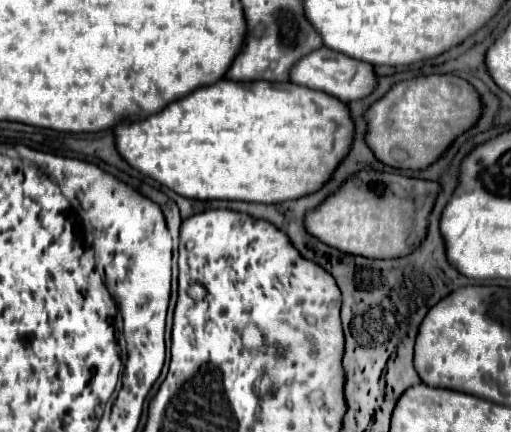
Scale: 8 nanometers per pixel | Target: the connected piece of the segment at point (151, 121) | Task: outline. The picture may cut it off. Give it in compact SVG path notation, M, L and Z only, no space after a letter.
M220 79L212 85L206 85L206 87L200 87L196 89L194 93L178 99L178 101L172 101L168 107L164 107L162 111L142 119L142 121L120 121L118 127L112 129L114 131L114 141L116 141L116 151L118 155L136 171L140 171L142 175L146 177L152 177L154 181L158 181L160 185L176 191L178 195L182 197L188 197L188 199L200 199L200 201L206 201L206 199L226 199L226 201L254 201L254 203L282 203L282 201L288 201L288 199L298 199L300 195L308 195L308 193L314 193L318 191L332 175L332 171L336 169L336 165L340 163L340 159L348 153L350 149L350 143L352 143L352 131L354 131L354 125L348 117L348 107L322 93L322 91L314 91L314 89L308 89L308 87L302 87L302 85L294 85L294 83L270 83L270 81L252 81L252 83L240 83L240 81L230 81L230 79Z

